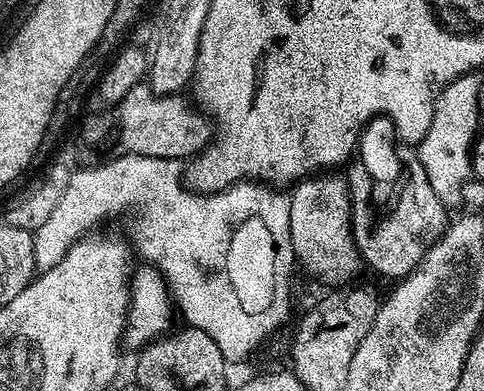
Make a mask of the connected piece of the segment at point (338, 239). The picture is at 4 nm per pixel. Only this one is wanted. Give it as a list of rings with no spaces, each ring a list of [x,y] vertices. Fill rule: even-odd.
[[[321,172],[311,178],[302,178],[290,190],[290,240],[296,254],[297,263],[305,266],[320,282],[329,282],[329,287],[340,288],[351,283],[352,278],[362,269],[359,248],[352,235],[352,204],[349,179],[344,179],[340,172]]]

